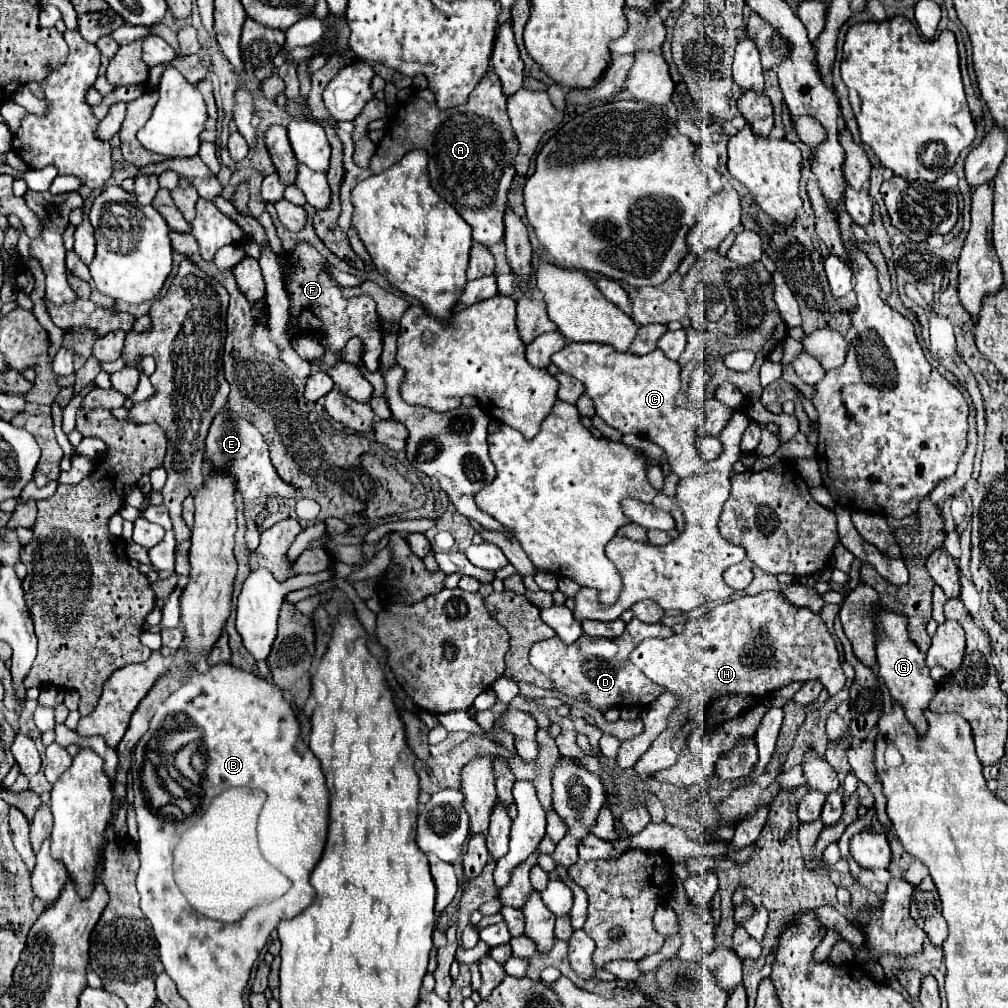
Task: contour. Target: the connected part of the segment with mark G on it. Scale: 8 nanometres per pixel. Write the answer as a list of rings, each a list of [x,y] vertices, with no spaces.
[[[884,608],[876,614],[876,628],[878,628],[878,676],[884,680],[884,684],[890,690],[890,696],[904,708],[906,718],[916,728],[918,736],[924,736],[928,732],[928,720],[924,716],[924,710],[928,708],[932,696],[936,694],[936,682],[930,678],[930,668],[924,664],[926,654],[922,654],[912,640],[908,640],[906,620],[904,616],[896,616],[896,612],[884,612]]]

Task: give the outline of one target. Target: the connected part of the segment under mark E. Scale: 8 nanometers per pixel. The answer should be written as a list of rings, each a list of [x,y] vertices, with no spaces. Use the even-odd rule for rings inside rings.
[[[226,406],[216,414],[216,418],[210,426],[210,432],[206,438],[206,460],[214,468],[236,476],[238,490],[244,496],[244,515],[247,523],[244,538],[247,549],[249,552],[253,552],[260,543],[260,533],[255,523],[256,516],[266,506],[266,500],[274,494],[294,498],[296,490],[288,488],[288,484],[284,484],[280,480],[280,476],[276,476],[276,470],[272,468],[272,462],[268,456],[268,446],[264,444],[260,432],[256,432],[256,428],[252,428],[252,424],[248,424],[246,420],[240,420],[240,416],[232,416]]]

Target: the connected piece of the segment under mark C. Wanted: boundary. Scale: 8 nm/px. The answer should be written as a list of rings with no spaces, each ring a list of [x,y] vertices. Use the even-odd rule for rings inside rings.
[[[570,342],[552,356],[552,362],[566,374],[586,386],[586,394],[594,400],[596,414],[622,434],[638,434],[664,448],[668,464],[678,478],[700,474],[704,462],[696,452],[696,430],[704,424],[704,412],[698,408],[678,408],[676,394],[680,390],[680,366],[666,358],[662,350],[644,356],[618,352],[610,344]]]

